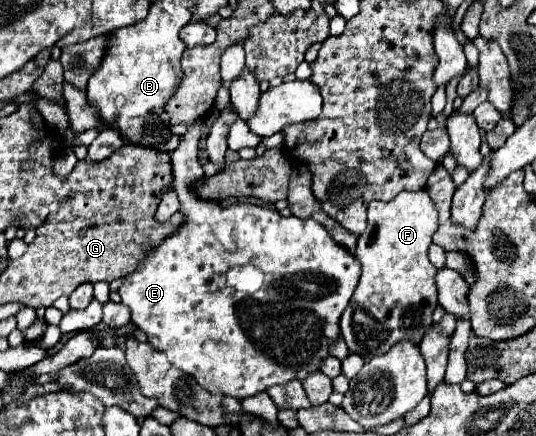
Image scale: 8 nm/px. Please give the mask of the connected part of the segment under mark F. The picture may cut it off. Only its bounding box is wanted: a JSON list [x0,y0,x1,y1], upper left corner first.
[341,190,437,360]

